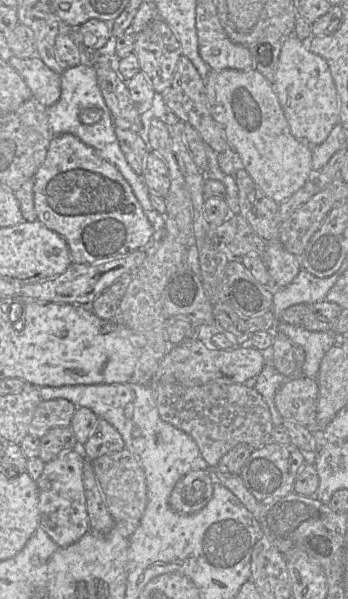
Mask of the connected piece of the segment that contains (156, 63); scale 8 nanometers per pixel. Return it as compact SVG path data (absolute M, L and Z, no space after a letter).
M161 18L149 21L141 31L134 34L134 39L133 53L138 58L140 71L148 75L155 92L164 92L171 85L178 60L182 56L179 40L169 25Z

